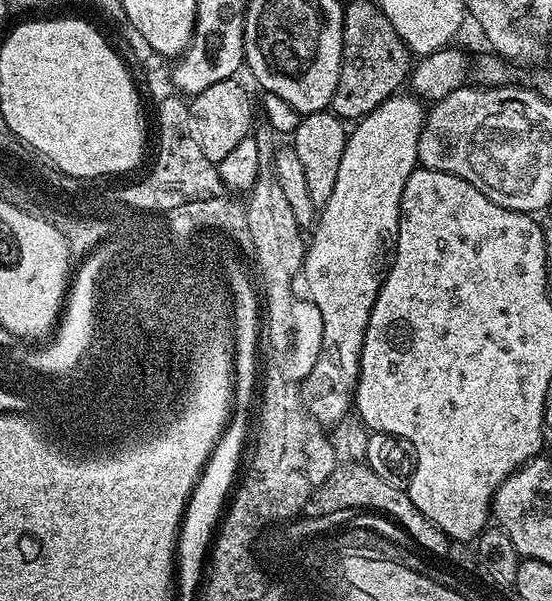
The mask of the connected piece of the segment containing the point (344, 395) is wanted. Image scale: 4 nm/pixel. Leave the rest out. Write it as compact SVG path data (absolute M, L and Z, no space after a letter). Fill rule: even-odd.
M398 92L383 100L379 108L360 119L354 125L357 126L354 130L352 127L348 131L343 160L339 160L339 177L335 179L335 188L331 191L331 196L327 196L324 206L320 207L316 225L311 230L313 243L308 243L305 252L303 280L305 278L305 286L309 289L308 300L322 312L323 336L318 362L303 383L303 398L307 403L308 415L325 428L332 428L336 422L344 423L345 413L348 410L350 413L355 402L357 373L361 371L363 336L367 332L371 308L377 299L377 265L381 262L381 249L385 242L392 243L397 236L401 223L403 188L411 172L419 166L417 145L421 129L425 127L426 113L422 99L409 92Z

